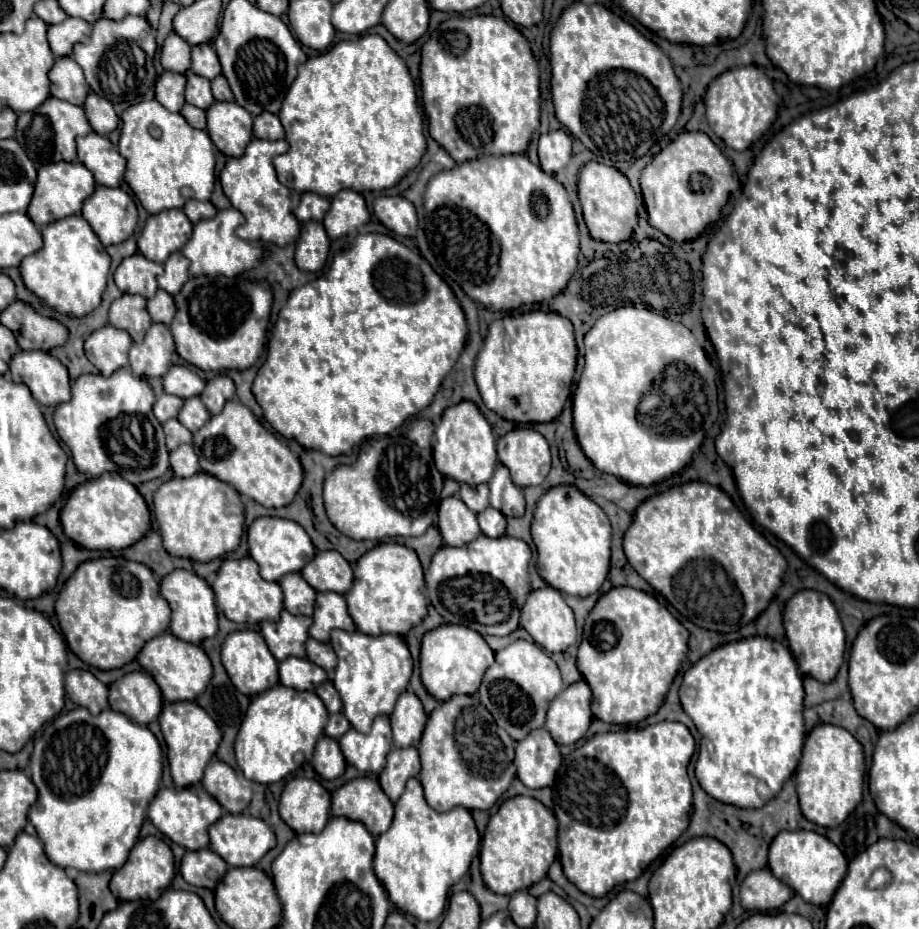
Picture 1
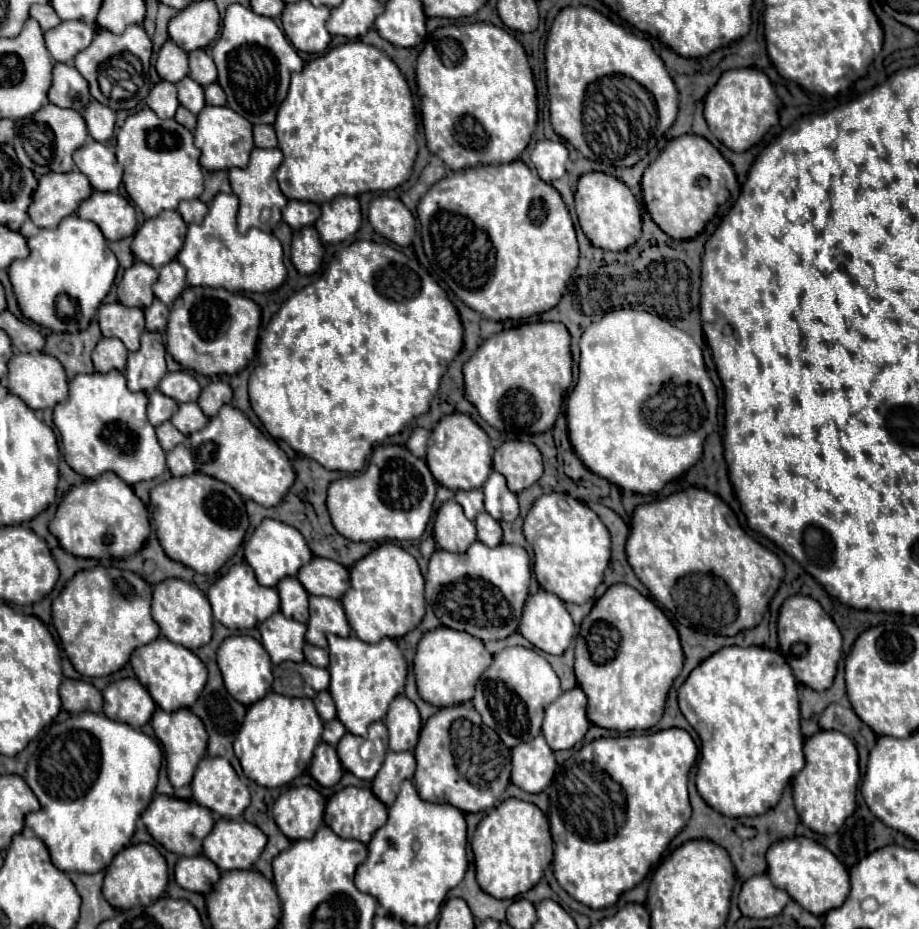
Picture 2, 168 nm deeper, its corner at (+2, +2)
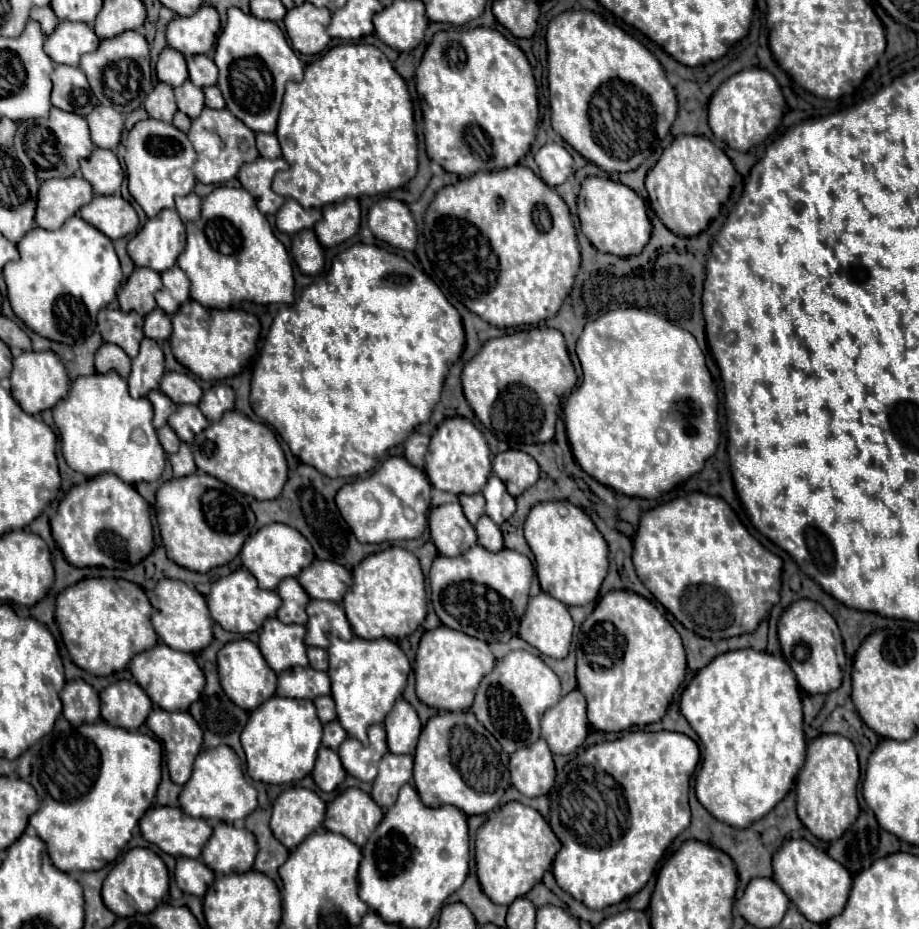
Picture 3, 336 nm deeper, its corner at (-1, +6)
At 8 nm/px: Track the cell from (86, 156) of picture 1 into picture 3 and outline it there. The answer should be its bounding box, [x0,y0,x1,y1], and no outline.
[81,149,123,195]

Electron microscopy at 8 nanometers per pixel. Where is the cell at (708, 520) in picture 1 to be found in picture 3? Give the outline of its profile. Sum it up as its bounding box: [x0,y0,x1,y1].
[633,493,781,639]

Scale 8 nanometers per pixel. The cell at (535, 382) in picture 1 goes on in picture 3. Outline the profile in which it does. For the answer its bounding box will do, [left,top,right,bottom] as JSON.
[461,327,577,447]

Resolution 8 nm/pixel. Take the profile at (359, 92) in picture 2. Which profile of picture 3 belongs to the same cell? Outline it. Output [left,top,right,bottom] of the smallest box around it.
[273,43,417,209]

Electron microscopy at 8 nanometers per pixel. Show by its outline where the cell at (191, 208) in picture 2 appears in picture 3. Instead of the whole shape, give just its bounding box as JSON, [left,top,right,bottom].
[175,193,201,223]

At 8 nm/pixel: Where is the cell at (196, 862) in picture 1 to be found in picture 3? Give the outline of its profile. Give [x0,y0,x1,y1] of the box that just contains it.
[175,857,215,897]

